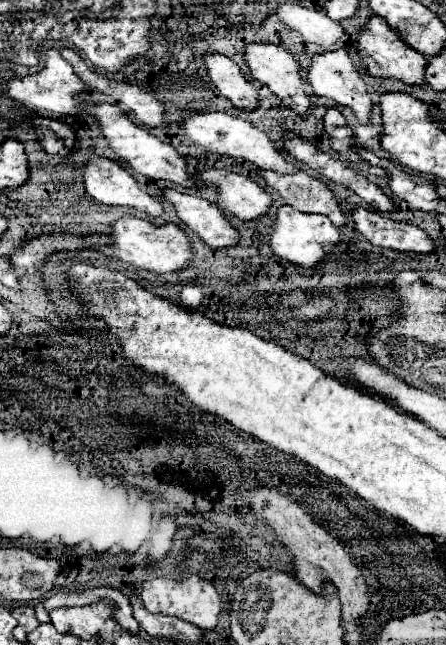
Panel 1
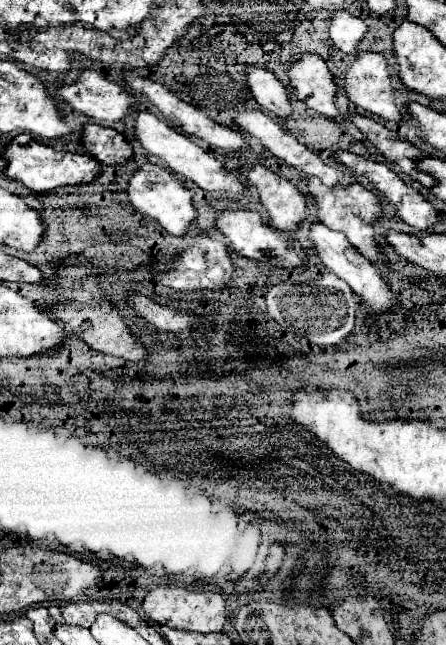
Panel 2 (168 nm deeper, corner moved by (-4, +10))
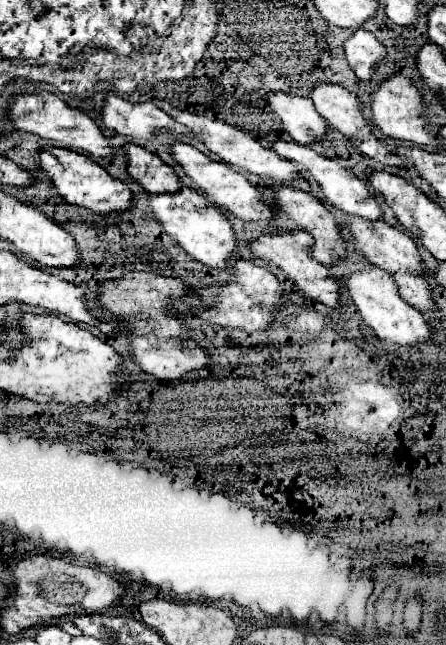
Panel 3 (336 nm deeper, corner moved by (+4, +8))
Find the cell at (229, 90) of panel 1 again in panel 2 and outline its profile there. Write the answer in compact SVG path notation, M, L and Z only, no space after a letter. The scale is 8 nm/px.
M247 68L247 80L257 104L279 118L291 116L291 102L287 88L275 78L273 72L263 68Z

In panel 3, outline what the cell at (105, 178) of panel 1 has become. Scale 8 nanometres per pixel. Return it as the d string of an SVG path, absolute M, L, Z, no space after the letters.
M179 188L175 194L149 194L147 198L153 218L163 226L163 230L179 242L179 246L193 256L195 260L211 266L225 268L227 260L237 248L237 238L233 236L233 228L213 202L191 188Z

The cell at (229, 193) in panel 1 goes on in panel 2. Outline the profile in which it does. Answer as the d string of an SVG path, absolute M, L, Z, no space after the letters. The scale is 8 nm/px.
M253 166L239 170L243 178L259 192L261 204L265 206L271 226L279 230L295 232L307 216L307 198L283 176L273 174L265 166Z

